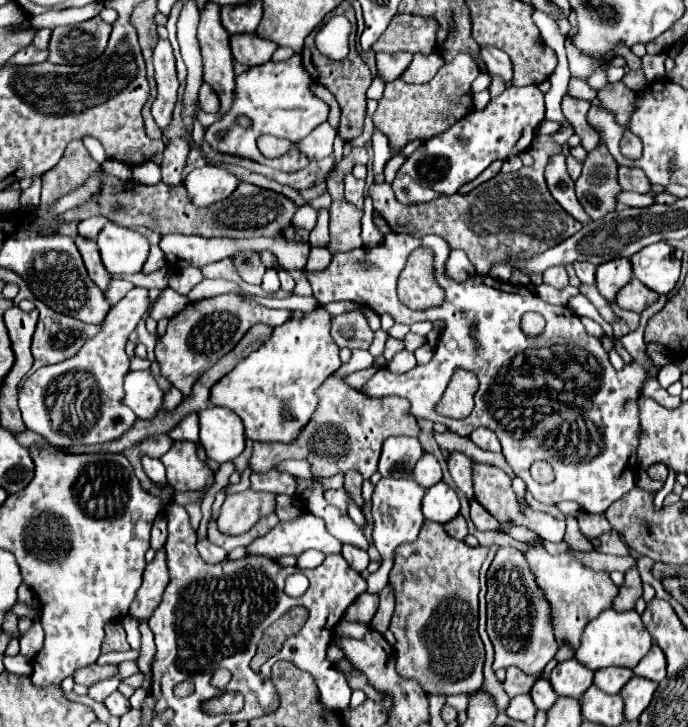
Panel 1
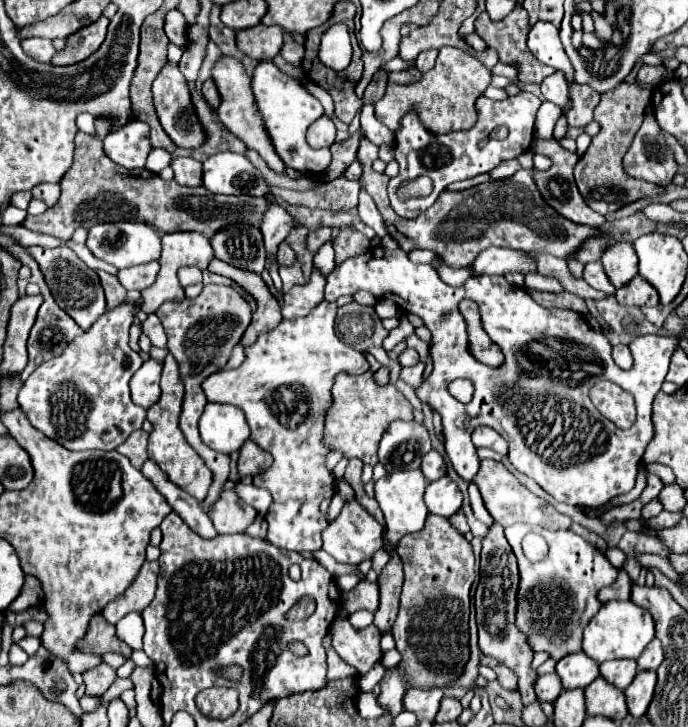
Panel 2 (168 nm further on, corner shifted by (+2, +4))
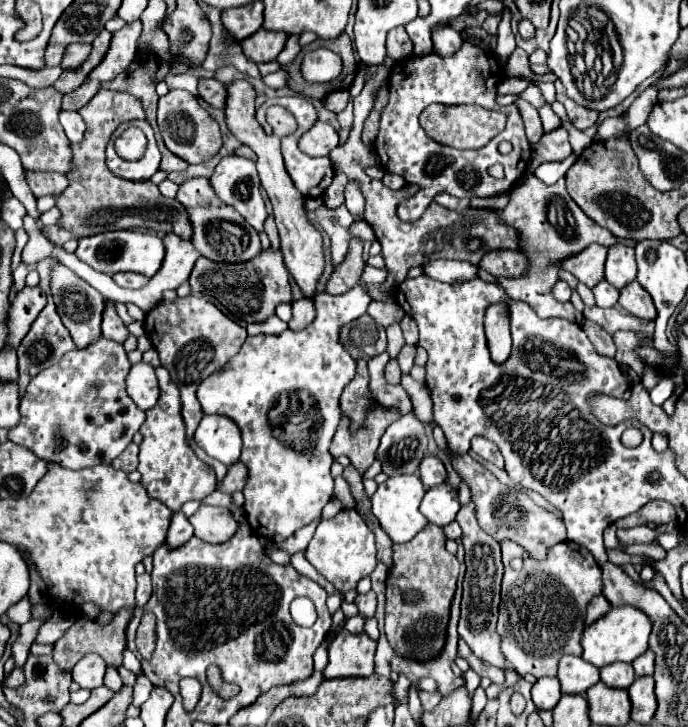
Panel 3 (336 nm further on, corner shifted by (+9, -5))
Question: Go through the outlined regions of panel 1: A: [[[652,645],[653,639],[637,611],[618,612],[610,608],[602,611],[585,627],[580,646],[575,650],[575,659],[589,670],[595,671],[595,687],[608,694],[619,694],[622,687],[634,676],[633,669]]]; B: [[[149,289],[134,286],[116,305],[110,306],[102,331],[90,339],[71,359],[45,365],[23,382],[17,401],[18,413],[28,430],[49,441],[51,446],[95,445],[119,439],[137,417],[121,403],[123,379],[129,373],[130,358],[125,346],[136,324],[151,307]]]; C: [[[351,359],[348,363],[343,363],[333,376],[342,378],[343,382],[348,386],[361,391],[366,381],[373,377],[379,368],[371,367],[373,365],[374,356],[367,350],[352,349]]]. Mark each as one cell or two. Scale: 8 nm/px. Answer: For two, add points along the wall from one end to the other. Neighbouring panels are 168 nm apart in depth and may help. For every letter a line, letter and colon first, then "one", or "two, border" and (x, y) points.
A: two, border (632, 670), (621, 666), (606, 666), (595, 671)
B: one
C: two, border (370, 367), (355, 370), (341, 377)

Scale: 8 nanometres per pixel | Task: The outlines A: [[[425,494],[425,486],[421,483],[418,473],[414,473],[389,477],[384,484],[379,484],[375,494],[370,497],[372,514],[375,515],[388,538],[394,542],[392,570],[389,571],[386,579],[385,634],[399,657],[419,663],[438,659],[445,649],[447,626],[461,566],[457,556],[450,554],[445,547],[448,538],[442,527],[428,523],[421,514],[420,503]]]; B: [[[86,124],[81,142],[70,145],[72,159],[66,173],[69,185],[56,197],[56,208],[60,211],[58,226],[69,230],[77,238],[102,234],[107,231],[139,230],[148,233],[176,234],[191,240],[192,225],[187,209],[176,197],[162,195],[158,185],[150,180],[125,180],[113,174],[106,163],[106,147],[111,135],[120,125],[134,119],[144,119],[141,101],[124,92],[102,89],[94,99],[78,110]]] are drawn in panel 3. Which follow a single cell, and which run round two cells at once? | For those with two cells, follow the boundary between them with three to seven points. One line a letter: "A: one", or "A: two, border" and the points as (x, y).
A: two, border (428, 523), (411, 539), (394, 543)
B: one

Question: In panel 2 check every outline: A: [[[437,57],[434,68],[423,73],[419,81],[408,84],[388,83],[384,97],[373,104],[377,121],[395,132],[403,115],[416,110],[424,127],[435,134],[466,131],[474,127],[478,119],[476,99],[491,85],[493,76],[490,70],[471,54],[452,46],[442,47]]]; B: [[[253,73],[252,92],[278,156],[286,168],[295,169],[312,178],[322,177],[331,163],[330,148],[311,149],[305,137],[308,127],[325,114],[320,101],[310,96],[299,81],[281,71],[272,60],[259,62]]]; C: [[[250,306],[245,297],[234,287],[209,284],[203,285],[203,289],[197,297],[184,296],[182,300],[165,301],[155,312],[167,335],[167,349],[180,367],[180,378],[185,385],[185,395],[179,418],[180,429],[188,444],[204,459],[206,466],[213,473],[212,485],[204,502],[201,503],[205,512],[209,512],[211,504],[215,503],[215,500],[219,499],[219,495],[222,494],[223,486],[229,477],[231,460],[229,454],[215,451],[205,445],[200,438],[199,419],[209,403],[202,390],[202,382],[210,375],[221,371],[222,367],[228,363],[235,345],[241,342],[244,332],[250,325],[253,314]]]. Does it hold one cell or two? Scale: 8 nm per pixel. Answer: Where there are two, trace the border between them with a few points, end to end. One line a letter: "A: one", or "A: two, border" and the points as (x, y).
A: one
B: one
C: one

